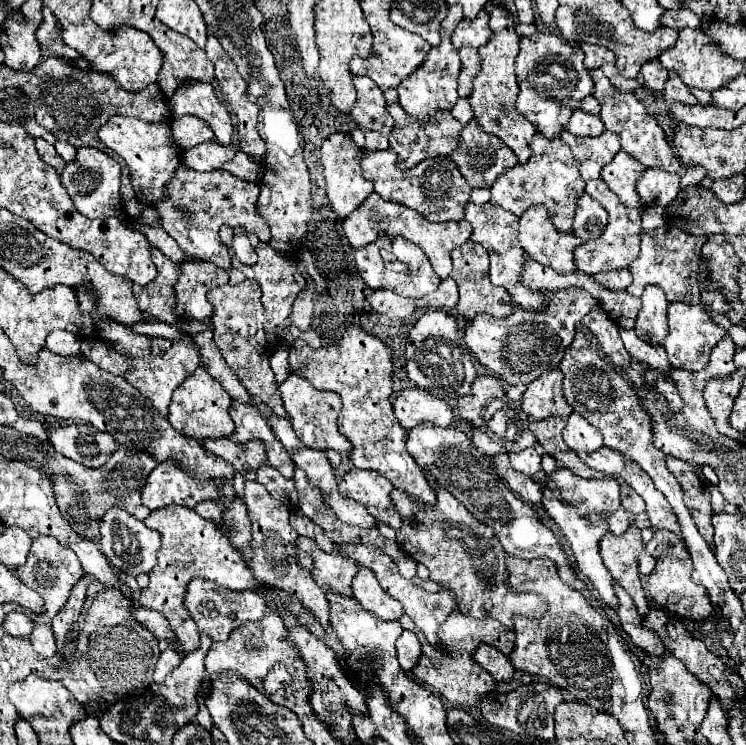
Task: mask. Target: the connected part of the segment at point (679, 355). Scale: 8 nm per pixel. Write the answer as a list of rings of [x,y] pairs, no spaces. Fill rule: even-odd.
[[[670,303],[668,305],[668,337],[664,341],[664,349],[668,355],[668,363],[678,369],[686,371],[700,371],[708,365],[710,353],[724,337],[724,329],[720,329],[716,323],[710,321],[708,313],[704,313],[702,305],[684,305],[684,303]]]

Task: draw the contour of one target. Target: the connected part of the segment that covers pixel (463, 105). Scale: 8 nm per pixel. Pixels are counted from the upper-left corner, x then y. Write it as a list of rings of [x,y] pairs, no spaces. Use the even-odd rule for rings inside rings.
[[[458,99],[456,105],[450,109],[450,113],[452,113],[452,117],[458,119],[462,125],[466,125],[466,123],[470,123],[470,121],[474,119],[474,113],[472,113],[472,109],[470,109],[468,99]]]

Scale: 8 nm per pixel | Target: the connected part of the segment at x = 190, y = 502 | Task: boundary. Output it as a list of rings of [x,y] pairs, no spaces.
[[[158,465],[150,475],[142,491],[142,503],[154,511],[164,505],[176,503],[194,509],[196,503],[212,497],[212,485],[200,485],[194,477],[188,477],[176,465]]]

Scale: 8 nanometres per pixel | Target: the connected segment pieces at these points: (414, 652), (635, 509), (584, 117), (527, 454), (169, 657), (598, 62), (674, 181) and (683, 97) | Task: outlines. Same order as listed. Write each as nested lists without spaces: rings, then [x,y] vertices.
[[[404,631],[400,635],[400,639],[396,641],[396,649],[398,649],[398,661],[404,671],[410,671],[422,655],[420,641],[418,641],[416,633],[412,633],[412,631]]]
[[[622,485],[622,507],[630,513],[640,513],[644,511],[644,501],[634,489],[630,489],[628,485]]]
[[[576,109],[572,113],[572,117],[564,129],[570,131],[572,135],[588,135],[588,137],[596,137],[606,131],[606,127],[598,115],[588,115],[582,109]]]
[[[528,447],[520,453],[512,453],[510,455],[510,461],[512,461],[512,467],[528,477],[534,477],[538,473],[544,473],[542,467],[540,467],[540,455],[534,447]]]
[[[166,649],[166,651],[162,651],[160,653],[160,659],[158,659],[158,663],[156,663],[156,671],[154,671],[154,681],[164,681],[164,677],[176,667],[176,665],[180,665],[180,661],[182,661],[182,657],[176,653],[176,651],[172,651],[172,649]]]
[[[584,43],[584,45],[582,45],[582,51],[586,53],[584,65],[586,65],[588,69],[598,69],[598,67],[602,67],[604,63],[616,59],[610,49],[604,49],[604,47],[598,47],[598,45],[588,45],[588,43]]]
[[[656,167],[646,169],[636,185],[636,191],[640,193],[644,207],[666,207],[680,191],[680,175],[672,175]]]
[[[670,73],[670,79],[666,81],[664,89],[664,101],[666,101],[666,111],[670,113],[674,103],[684,103],[684,105],[696,105],[696,97],[688,91],[688,87],[676,77],[676,73]]]

